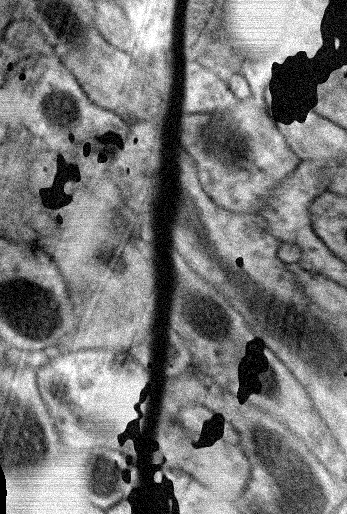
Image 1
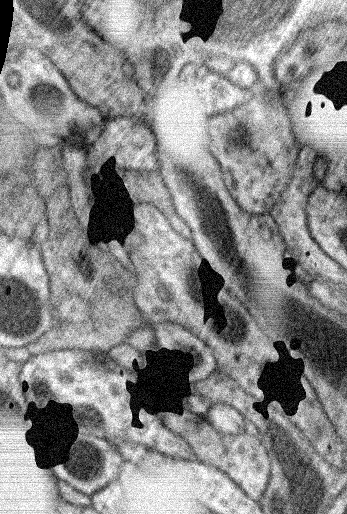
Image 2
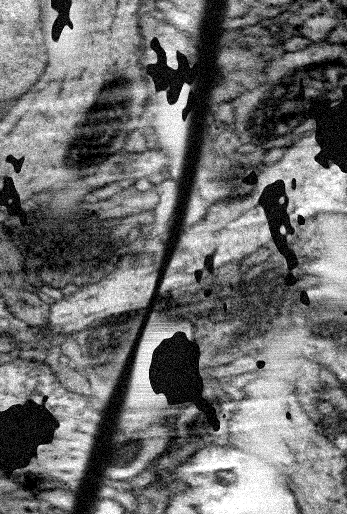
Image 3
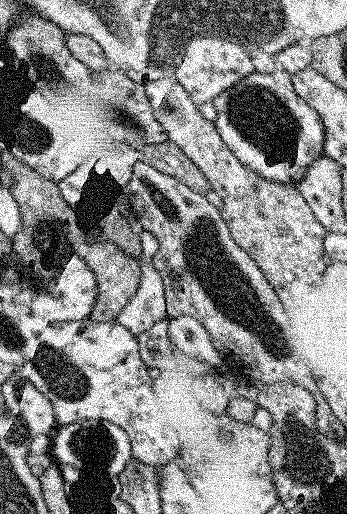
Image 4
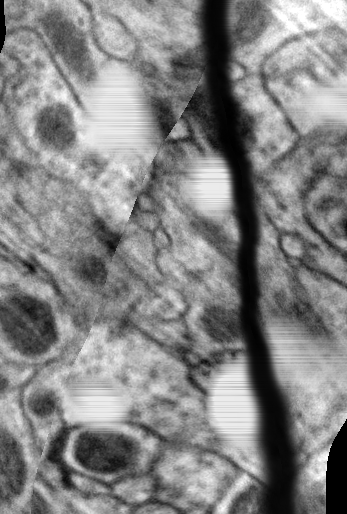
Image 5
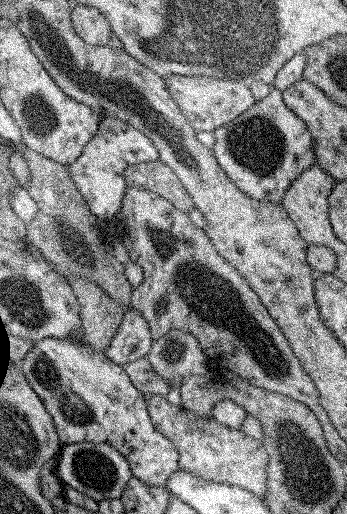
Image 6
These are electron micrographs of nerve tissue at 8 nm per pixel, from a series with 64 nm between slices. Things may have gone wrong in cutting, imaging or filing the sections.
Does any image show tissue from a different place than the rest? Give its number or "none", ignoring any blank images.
3

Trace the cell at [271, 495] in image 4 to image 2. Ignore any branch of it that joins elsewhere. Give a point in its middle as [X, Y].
[214, 489]

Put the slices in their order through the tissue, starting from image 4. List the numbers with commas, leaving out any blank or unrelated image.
4, 6, 5, 1, 2

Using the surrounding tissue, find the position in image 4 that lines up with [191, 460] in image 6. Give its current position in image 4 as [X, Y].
[198, 448]

